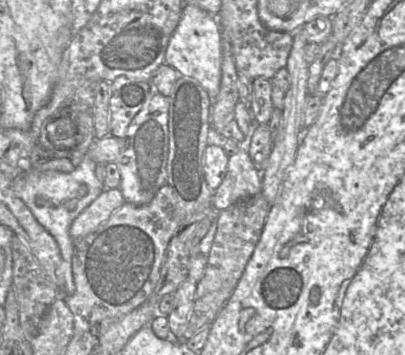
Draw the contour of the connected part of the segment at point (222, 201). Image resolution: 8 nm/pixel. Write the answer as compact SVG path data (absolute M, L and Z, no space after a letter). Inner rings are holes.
M240 148L228 159L226 175L213 193L212 206L221 211L241 199L261 194L261 190L261 172L255 168L249 153Z

